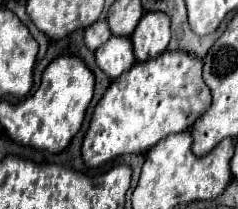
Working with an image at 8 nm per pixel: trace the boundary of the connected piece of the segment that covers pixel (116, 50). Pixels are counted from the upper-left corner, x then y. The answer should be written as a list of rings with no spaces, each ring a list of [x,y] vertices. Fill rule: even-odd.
[[[110,36],[110,40],[102,48],[96,50],[96,66],[110,80],[120,78],[120,74],[130,70],[134,62],[136,62],[136,58],[134,58],[134,52],[132,52],[130,38]]]

